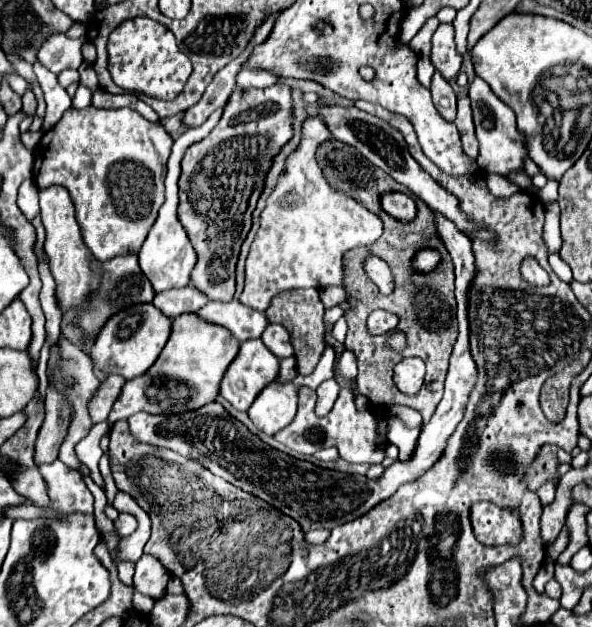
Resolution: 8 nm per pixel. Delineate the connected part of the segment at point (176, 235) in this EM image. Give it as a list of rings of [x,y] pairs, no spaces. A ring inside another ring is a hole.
[[[217,109],[203,125],[195,127],[195,129],[187,129],[175,143],[173,143],[173,151],[171,151],[171,157],[169,157],[169,163],[167,163],[167,179],[165,179],[165,187],[167,187],[167,193],[165,193],[165,203],[159,211],[159,217],[155,221],[155,225],[151,227],[141,251],[139,251],[139,265],[143,269],[143,273],[147,275],[147,279],[151,281],[153,289],[155,291],[165,291],[165,289],[173,289],[173,287],[185,287],[189,283],[189,277],[191,277],[191,271],[197,263],[197,253],[183,229],[183,225],[179,223],[177,219],[177,205],[179,205],[179,187],[177,187],[177,181],[181,177],[181,159],[187,151],[187,147],[191,147],[193,143],[197,143],[199,139],[203,139],[219,121],[221,117],[221,111],[223,109]]]

